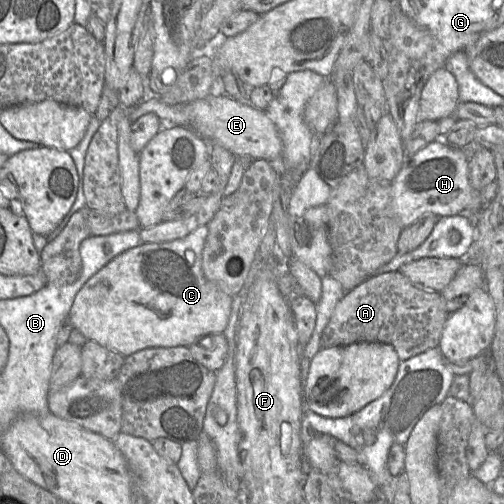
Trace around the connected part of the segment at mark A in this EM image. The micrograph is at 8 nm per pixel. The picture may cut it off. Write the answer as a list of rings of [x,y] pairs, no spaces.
[[[400,271],[375,275],[346,292],[338,302],[322,333],[321,348],[384,343],[393,346],[400,361],[405,361],[439,347],[449,315],[439,292],[418,289]]]

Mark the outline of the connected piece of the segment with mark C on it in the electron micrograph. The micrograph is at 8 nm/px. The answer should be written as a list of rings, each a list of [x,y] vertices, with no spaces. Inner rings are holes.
[[[203,225],[196,228],[183,238],[162,243],[142,243],[141,245],[130,248],[113,258],[98,272],[91,276],[77,292],[67,318],[73,329],[77,329],[87,341],[96,342],[101,346],[119,353],[123,357],[130,356],[131,354],[146,348],[177,346],[188,347],[200,337],[208,334],[222,333],[228,324],[233,298],[224,293],[216,284],[208,281],[203,274],[202,250],[207,235],[208,227]]]

